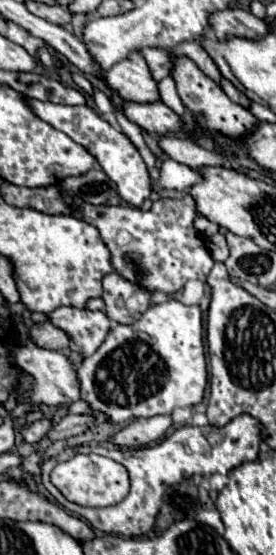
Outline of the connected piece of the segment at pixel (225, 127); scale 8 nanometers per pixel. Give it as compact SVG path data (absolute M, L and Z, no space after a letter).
M176 57L174 65L172 65L172 71L170 71L170 77L176 81L176 89L178 89L178 95L180 95L182 103L192 113L202 115L202 121L210 131L222 133L230 139L236 139L236 137L242 137L242 135L246 135L254 129L256 117L248 109L244 109L242 105L238 105L234 101L228 101L228 95L212 79L204 77L204 73L196 67L196 63L192 59Z

